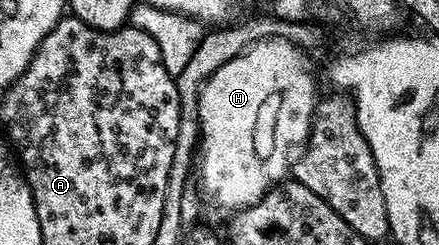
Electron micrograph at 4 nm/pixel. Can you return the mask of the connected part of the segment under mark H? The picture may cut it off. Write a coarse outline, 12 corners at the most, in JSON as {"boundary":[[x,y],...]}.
{"boundary":[[267,38],[198,99],[198,185],[258,205],[318,100],[311,56]]}

